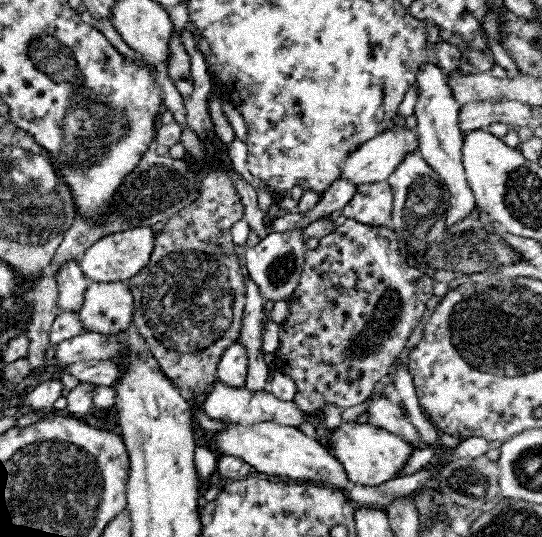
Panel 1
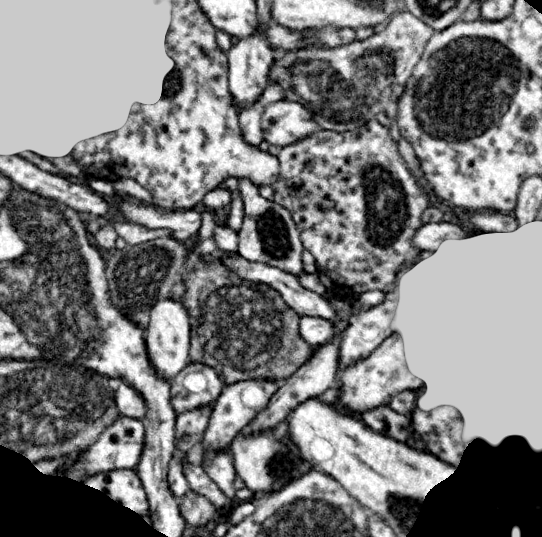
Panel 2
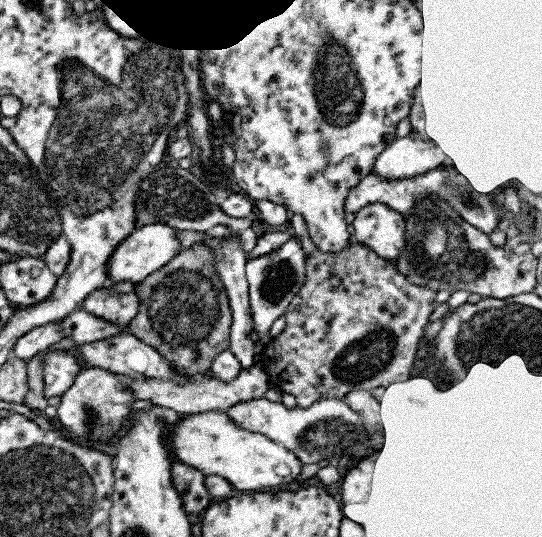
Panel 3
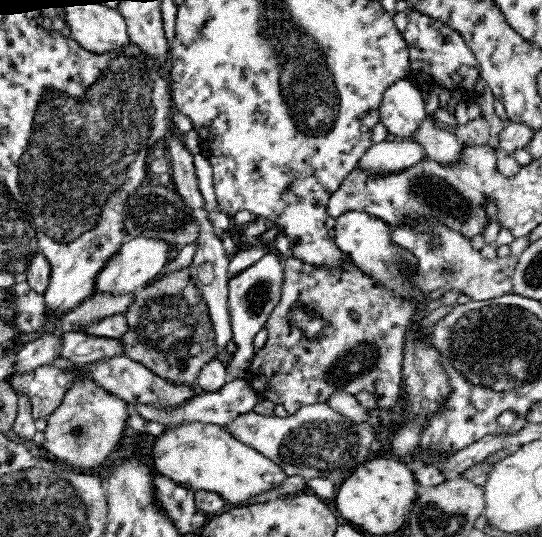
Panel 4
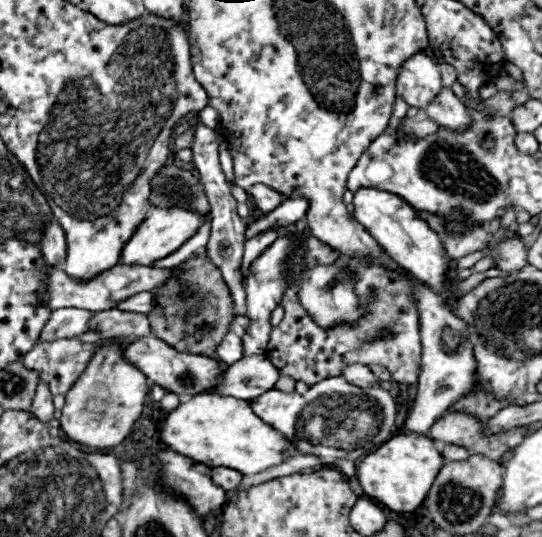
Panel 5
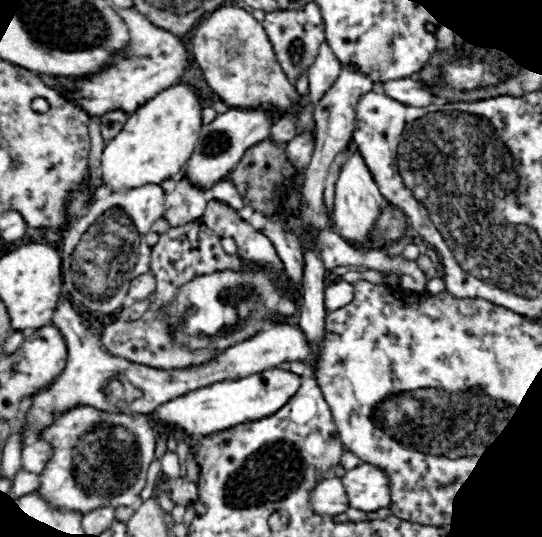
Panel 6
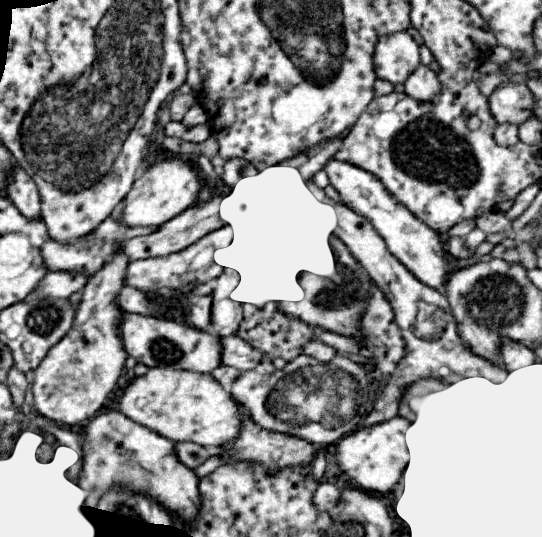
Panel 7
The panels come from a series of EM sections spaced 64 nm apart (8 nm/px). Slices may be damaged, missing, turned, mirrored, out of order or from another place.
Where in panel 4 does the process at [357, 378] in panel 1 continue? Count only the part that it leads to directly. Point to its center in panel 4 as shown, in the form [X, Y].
[362, 348]

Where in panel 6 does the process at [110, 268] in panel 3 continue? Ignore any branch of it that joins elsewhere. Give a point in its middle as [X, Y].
[357, 199]

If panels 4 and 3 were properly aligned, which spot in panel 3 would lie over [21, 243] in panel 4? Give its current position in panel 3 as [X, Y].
[41, 219]

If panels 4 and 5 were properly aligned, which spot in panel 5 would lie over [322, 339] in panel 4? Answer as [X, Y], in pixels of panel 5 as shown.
[342, 314]

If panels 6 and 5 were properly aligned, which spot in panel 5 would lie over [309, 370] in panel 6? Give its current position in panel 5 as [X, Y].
[341, 185]

